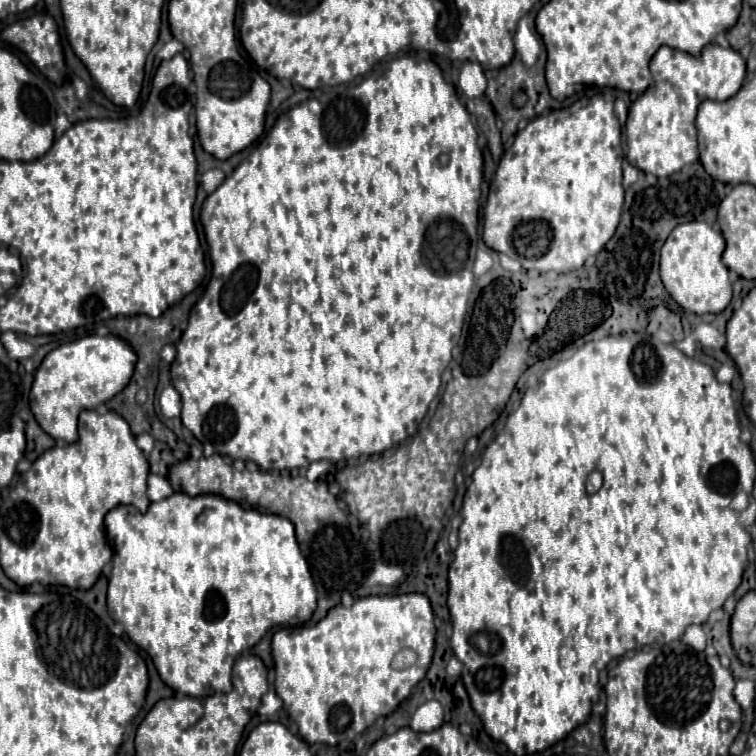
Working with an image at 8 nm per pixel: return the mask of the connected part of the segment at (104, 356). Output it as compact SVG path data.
M86 335L50 351L34 373L30 387L30 409L40 427L58 441L74 443L78 439L76 423L82 409L94 409L112 399L134 373L134 349L116 335Z

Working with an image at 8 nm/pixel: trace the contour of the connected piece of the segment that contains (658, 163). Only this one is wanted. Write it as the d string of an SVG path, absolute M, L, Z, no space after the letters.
M716 43L706 45L700 57L664 45L652 57L650 71L650 87L640 93L628 109L626 159L644 173L662 177L698 161L694 127L698 103L702 103L702 99L730 99L730 95L734 95L734 91L738 91L746 79L746 61L732 47L724 49Z

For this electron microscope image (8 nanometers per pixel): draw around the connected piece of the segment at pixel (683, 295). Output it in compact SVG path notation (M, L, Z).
M704 221L680 223L664 241L660 253L660 279L670 297L690 313L720 313L732 299L732 283L722 263L726 243L714 227Z

